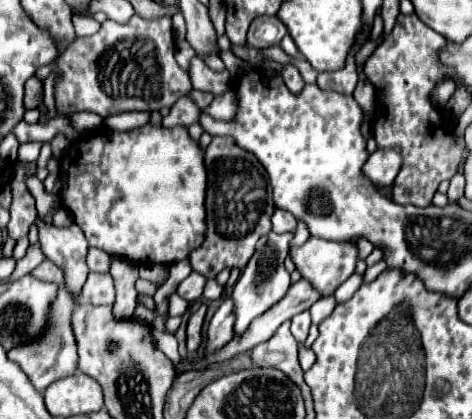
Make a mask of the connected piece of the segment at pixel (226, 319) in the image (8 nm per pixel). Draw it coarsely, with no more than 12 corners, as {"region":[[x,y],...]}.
{"region":[[227,297],[207,329],[207,353],[233,339],[233,299]]}

